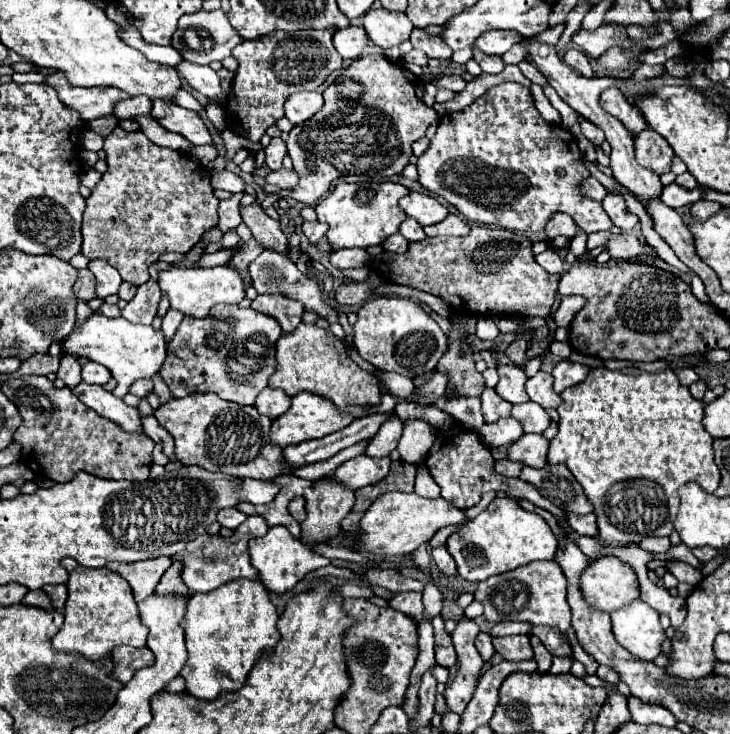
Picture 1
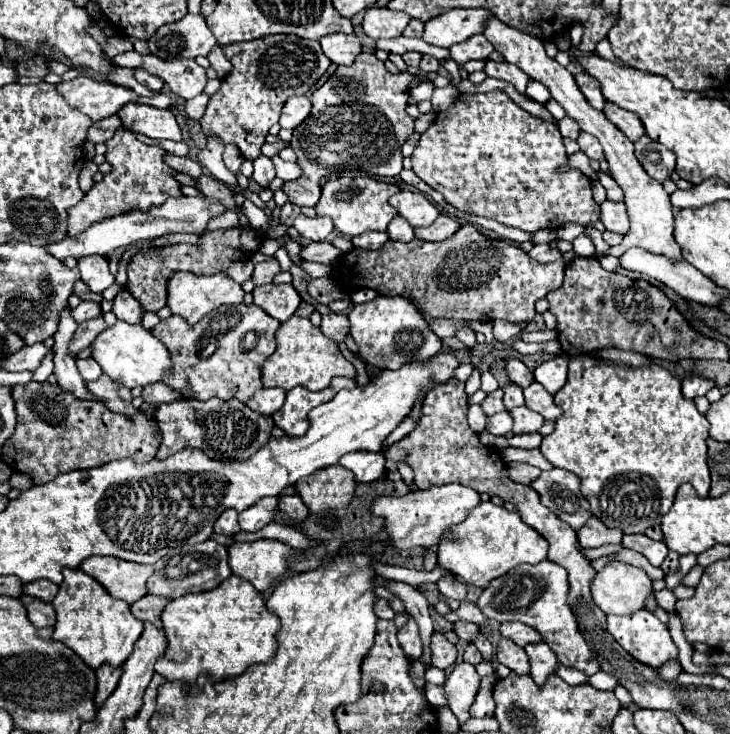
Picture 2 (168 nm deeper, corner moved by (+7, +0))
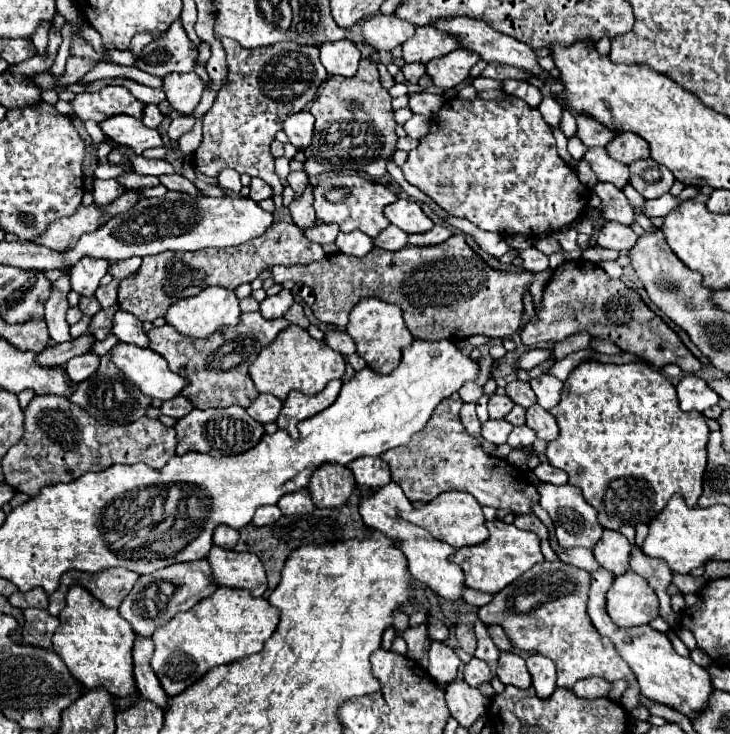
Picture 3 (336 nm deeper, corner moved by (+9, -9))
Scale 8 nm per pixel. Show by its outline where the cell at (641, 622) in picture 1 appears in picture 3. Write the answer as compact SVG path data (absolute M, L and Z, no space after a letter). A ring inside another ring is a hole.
M601 568L599 572L591 574L591 590L589 590L589 602L587 602L587 614L593 620L593 626L597 632L605 638L609 638L619 652L619 656L629 664L629 668L635 672L639 680L641 694L649 700L661 702L669 708L675 708L677 712L693 718L693 714L701 712L707 706L709 694L713 690L709 672L701 666L697 666L691 658L683 658L675 652L671 640L667 634L653 630L651 626L637 626L637 628L619 628L615 626L609 616L605 614L605 590L609 590L613 582L613 574Z

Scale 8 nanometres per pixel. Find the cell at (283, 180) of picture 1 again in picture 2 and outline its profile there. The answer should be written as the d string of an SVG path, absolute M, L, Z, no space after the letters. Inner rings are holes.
M273 157L275 169L277 169L277 177L281 177L283 181L295 181L301 177L301 169L297 163L287 163L281 157Z

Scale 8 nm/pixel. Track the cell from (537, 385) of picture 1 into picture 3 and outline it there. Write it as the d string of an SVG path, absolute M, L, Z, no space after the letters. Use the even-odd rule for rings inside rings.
M537 404L527 408L527 426L537 432L537 438L547 440L547 442L555 440L559 434L557 420L545 408L541 408Z

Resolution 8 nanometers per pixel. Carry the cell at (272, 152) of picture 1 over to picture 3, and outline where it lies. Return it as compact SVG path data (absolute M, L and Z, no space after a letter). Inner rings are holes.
M251 178L249 190L251 190L249 198L251 198L251 200L255 200L255 202L261 202L261 200L265 200L265 198L271 198L271 196L273 196L271 186L269 186L265 180L261 180L261 178Z

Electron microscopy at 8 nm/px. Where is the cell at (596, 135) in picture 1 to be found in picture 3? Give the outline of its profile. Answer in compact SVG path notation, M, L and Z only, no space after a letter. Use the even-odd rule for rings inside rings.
M589 148L583 156L589 162L591 170L597 174L601 182L611 182L617 188L623 188L629 182L629 170L625 164L613 160L605 148Z

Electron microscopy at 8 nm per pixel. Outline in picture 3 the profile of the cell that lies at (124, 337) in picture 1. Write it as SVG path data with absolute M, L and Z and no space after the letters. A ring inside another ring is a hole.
M117 342L109 354L109 360L125 374L129 382L133 382L149 398L175 398L187 384L185 378L173 374L165 358L153 352L151 348L139 348L135 344Z

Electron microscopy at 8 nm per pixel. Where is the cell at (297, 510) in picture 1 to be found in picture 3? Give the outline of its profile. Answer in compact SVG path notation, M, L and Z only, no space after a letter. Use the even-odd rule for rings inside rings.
M299 490L297 494L285 494L285 498L277 502L277 506L285 516L299 516L299 514L309 514L315 510L315 504L311 502L307 490Z

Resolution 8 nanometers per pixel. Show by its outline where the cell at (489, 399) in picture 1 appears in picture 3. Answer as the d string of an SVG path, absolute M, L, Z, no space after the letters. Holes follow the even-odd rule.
M493 394L489 398L489 418L491 420L497 420L497 418L505 418L505 414L513 408L513 402L509 396L499 396L499 394Z

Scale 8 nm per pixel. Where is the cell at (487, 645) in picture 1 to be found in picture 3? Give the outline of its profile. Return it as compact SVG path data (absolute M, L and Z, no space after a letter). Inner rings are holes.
M471 658L471 662L465 664L463 678L465 678L467 684L471 684L471 686L477 688L481 682L489 682L493 678L493 674L491 674L487 662L483 662L479 658Z

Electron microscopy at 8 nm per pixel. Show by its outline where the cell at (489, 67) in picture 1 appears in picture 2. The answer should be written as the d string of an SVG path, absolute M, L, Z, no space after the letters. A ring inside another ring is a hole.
M487 61L487 67L485 67L485 73L487 77L495 77L495 79L503 79L511 85L515 85L515 89L519 93L525 93L525 87L527 83L531 81L531 77L527 77L527 73L523 73L519 67L511 65L511 63L495 63L495 61Z

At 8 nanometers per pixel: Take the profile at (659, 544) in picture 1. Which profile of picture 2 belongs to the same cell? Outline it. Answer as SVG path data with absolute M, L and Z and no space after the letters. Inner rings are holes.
M625 535L623 537L623 547L645 555L647 561L655 567L659 567L663 563L663 559L667 557L667 545L663 541L653 541L645 535Z

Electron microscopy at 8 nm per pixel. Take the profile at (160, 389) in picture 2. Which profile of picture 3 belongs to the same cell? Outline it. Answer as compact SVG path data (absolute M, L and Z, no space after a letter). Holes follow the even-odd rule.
M177 396L177 398L171 398L171 400L165 400L163 404L161 404L161 414L165 414L165 416L173 416L173 418L183 418L185 414L189 414L191 410L193 410L193 404L187 400L187 398L183 398L183 396Z

